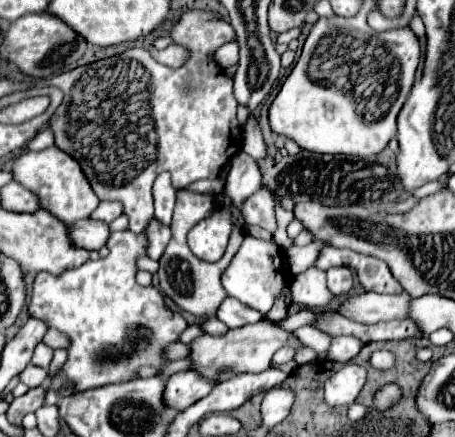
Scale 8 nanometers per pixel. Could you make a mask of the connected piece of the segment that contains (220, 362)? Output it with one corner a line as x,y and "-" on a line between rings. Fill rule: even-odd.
258,321
254,325
246,325
240,329
228,329
224,335
200,335
190,343
190,361
192,361
192,369
196,369
202,377
214,381
214,383
222,383
226,379
230,379
232,375
238,373
260,373
266,371
270,367
272,355
284,347
298,347
298,339
288,333
282,331
274,321

